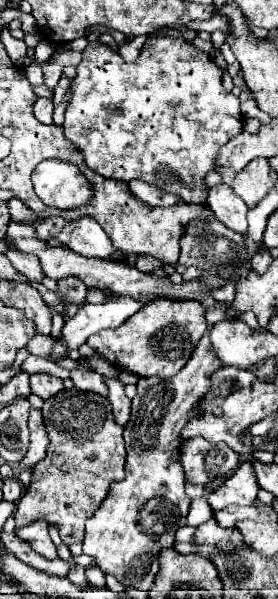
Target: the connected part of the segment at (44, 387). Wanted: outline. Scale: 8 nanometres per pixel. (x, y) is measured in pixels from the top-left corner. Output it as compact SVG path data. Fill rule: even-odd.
M33 373L31 375L31 391L35 395L39 395L41 399L49 399L53 395L57 395L63 389L63 381L47 375L47 373Z

